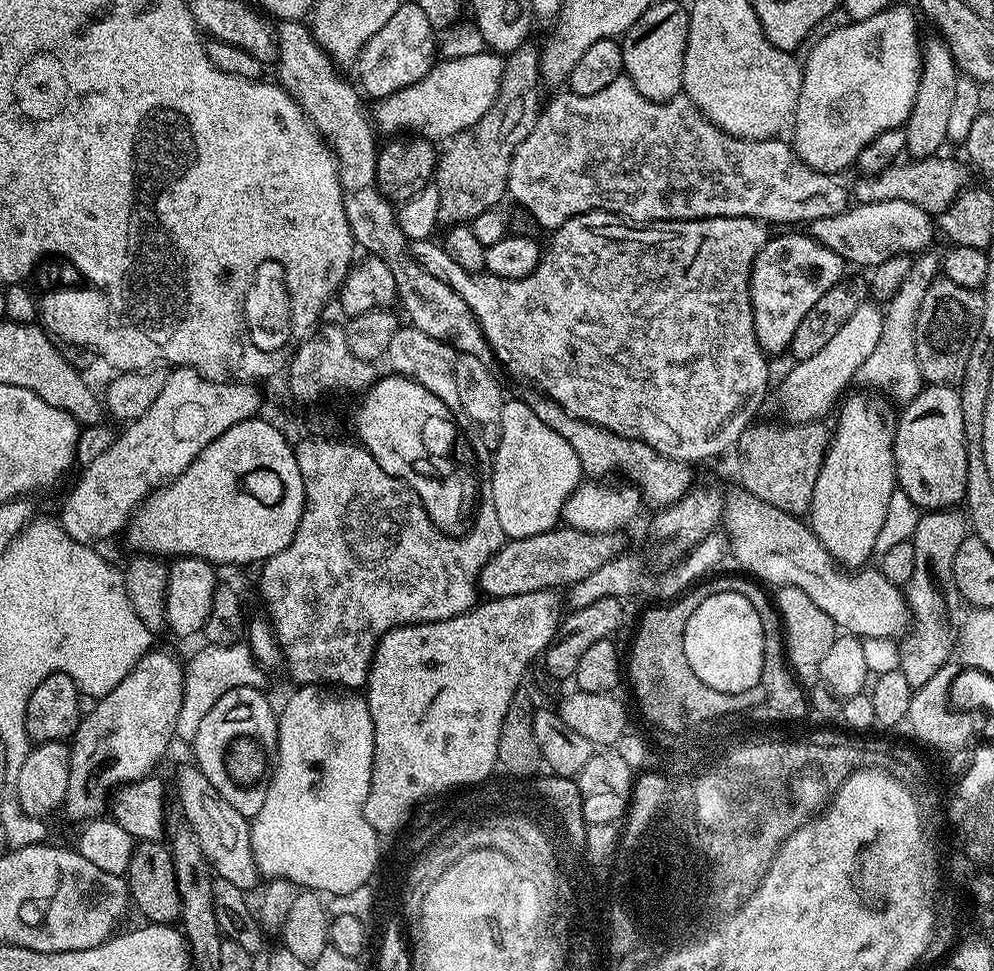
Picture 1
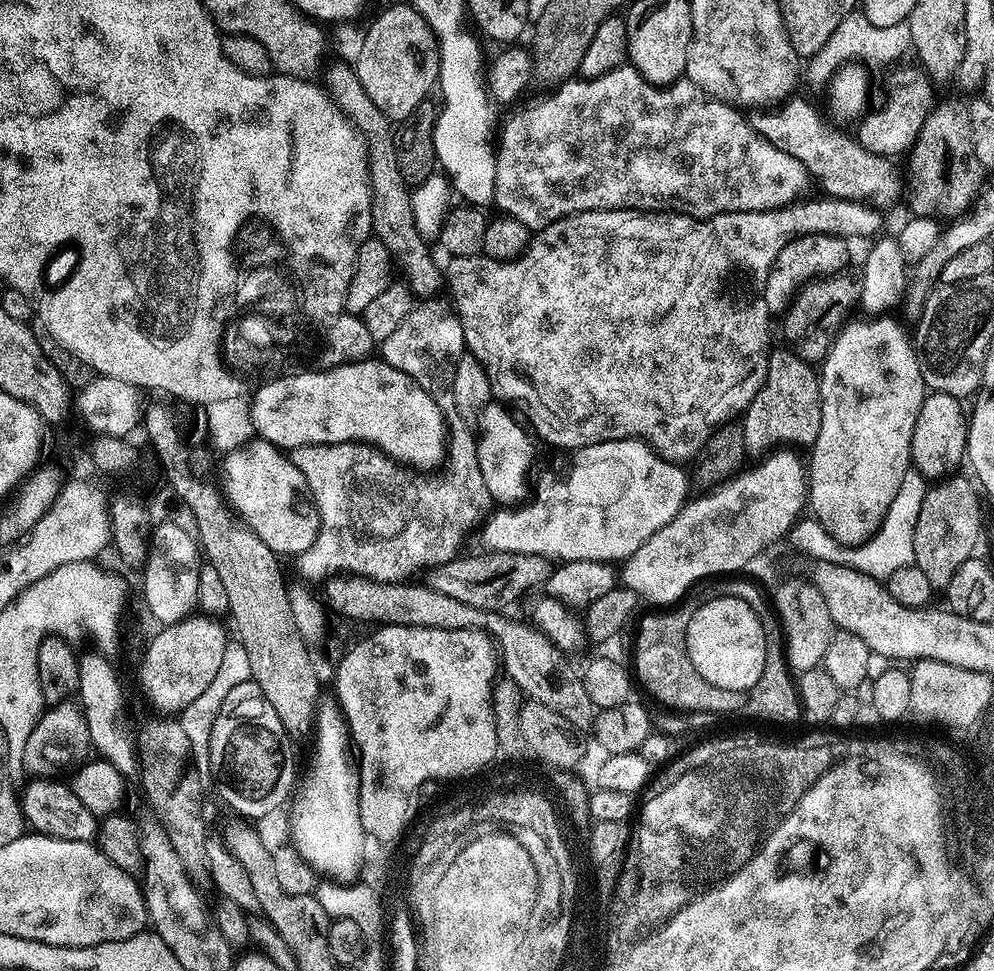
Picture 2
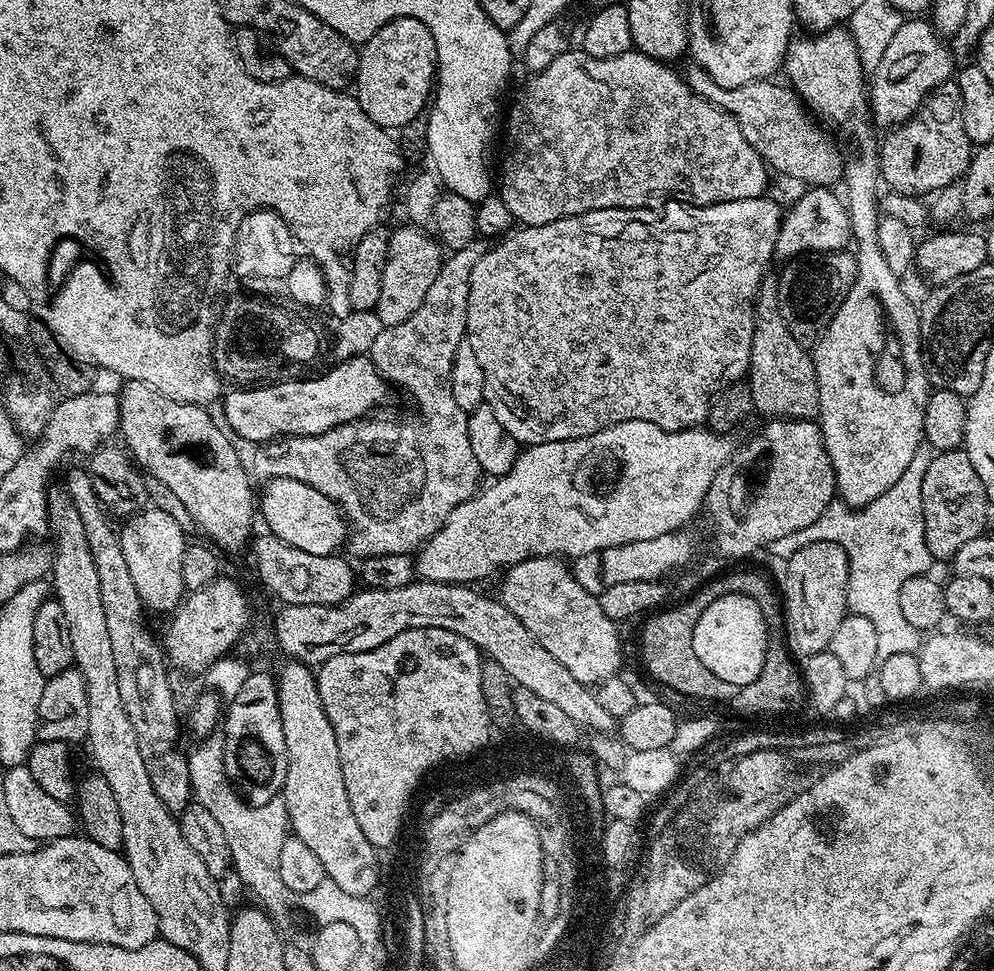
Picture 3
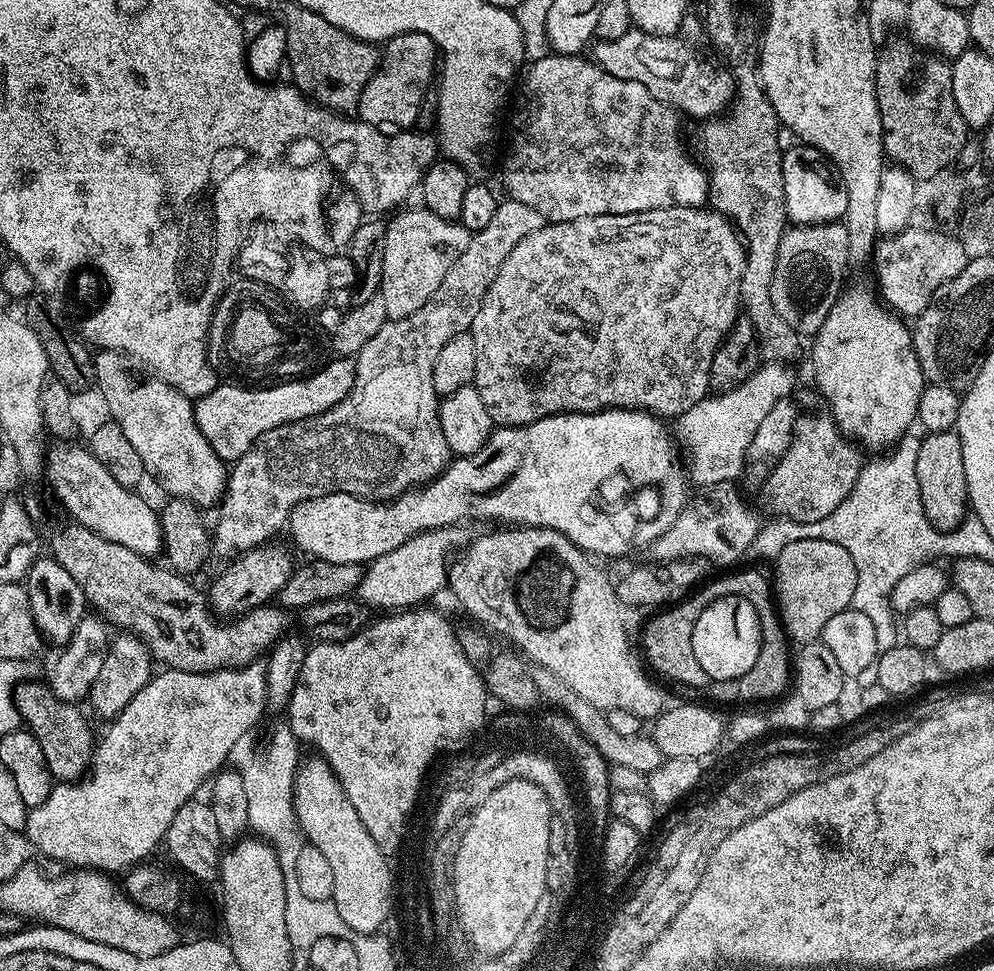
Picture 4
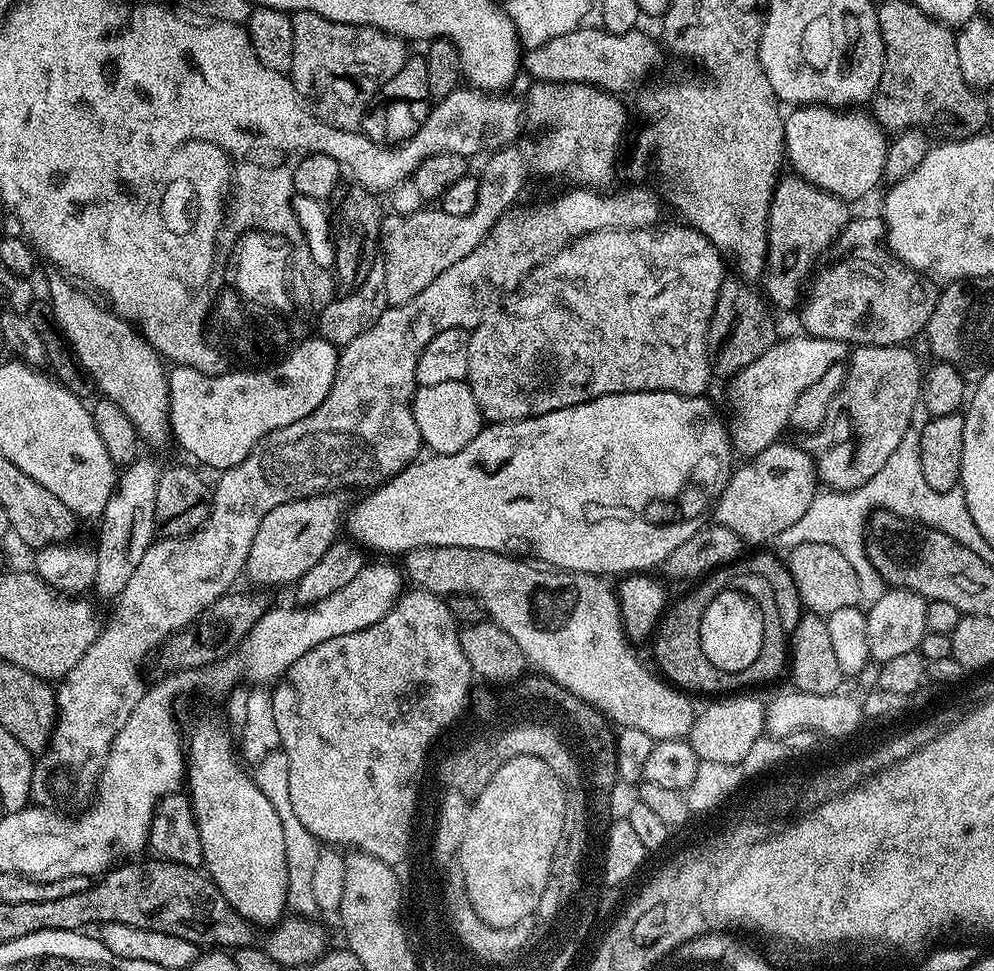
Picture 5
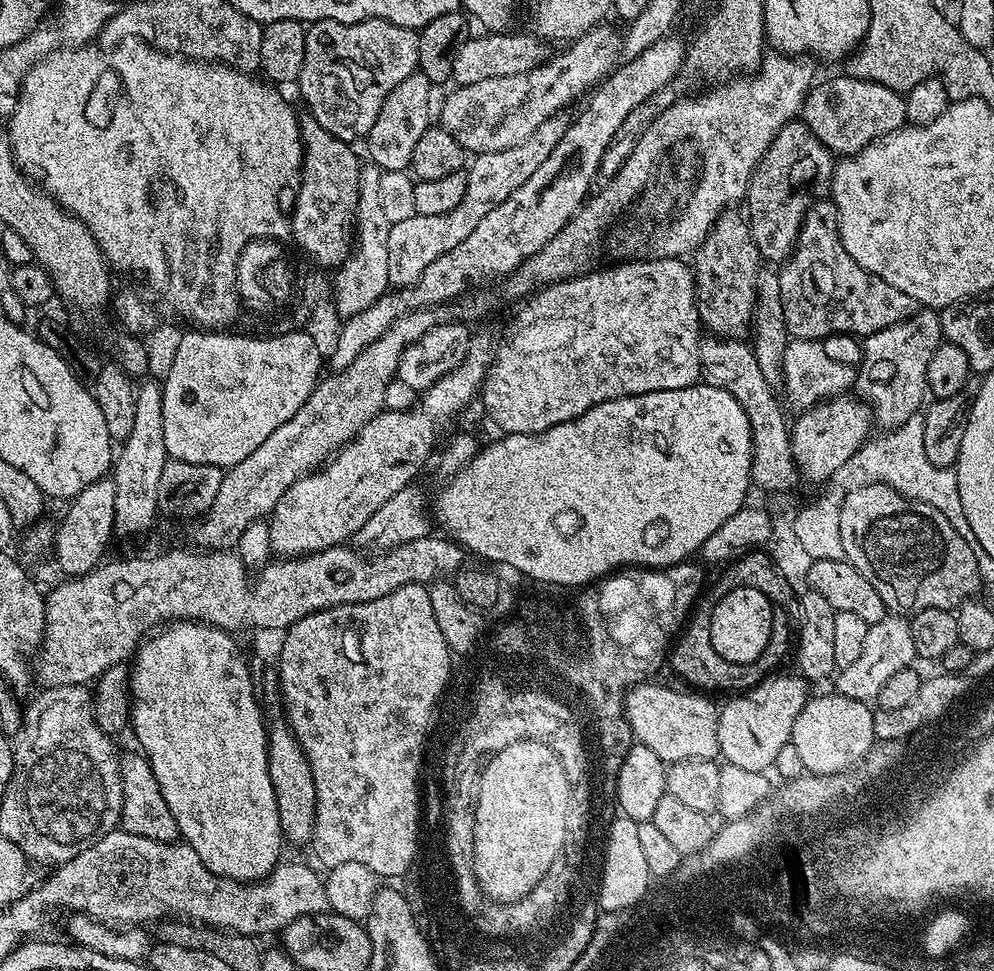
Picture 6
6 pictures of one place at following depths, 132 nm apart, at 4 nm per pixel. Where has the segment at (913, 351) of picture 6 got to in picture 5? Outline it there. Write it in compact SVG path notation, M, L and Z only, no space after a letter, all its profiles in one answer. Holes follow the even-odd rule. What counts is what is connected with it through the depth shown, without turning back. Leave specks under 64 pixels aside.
M857 345L850 356L852 365L824 416L824 425L809 438L806 451L816 463L816 475L821 485L838 492L849 492L865 485L870 478L882 470L886 461L894 454L898 444L911 429L912 416L918 408L920 390L923 384L922 367L911 347L896 345L894 347L870 347Z

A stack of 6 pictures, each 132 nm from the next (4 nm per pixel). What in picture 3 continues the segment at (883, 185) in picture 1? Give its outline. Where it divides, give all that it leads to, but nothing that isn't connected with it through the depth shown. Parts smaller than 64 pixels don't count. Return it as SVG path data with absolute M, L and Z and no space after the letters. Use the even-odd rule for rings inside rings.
M692 66L686 73L686 81L703 100L709 100L711 104L731 114L734 122L738 122L738 130L742 130L742 138L746 138L746 142L758 150L773 173L781 172L792 180L801 180L804 186L836 186L841 183L846 156L815 124L817 121L791 87L783 83L776 84L777 81L771 79L746 82L746 86L723 88L715 84L706 70L699 66Z

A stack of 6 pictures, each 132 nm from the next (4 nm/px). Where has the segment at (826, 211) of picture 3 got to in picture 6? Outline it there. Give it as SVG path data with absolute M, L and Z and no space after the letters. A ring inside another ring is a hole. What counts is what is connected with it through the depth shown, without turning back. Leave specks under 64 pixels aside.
M839 74L833 80L813 83L804 100L802 119L815 134L818 142L837 157L854 156L867 144L872 144L905 127L906 99L901 93L890 90L878 82L859 80Z

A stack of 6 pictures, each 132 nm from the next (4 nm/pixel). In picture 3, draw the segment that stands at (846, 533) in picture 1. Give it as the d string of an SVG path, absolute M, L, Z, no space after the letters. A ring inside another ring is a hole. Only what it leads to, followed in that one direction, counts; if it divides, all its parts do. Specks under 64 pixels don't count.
M864 140L860 144L860 153L853 160L851 157L845 163L844 175L842 177L842 189L844 188L842 199L848 209L850 230L852 231L852 244L854 245L854 255L856 258L854 286L850 286L850 294L846 294L842 306L838 306L834 318L815 341L814 347L816 349L813 347L810 352L814 366L816 367L816 377L818 378L818 398L820 399L818 423L820 425L820 433L824 435L826 454L834 472L839 499L851 509L865 508L867 504L874 502L874 498L886 494L886 490L890 490L890 486L894 486L894 482L898 482L898 478L902 478L902 474L906 472L906 466L910 466L914 454L922 447L924 439L924 415L926 414L926 402L928 401L928 393L930 391L928 371L924 369L924 353L920 351L920 314L917 305L915 303L912 305L911 298L904 293L904 288L900 285L900 282L902 282L901 277L890 270L890 265L887 264L882 250L878 246L878 222L882 214L878 209L878 191L876 192L876 187L881 187L881 184L877 145Z

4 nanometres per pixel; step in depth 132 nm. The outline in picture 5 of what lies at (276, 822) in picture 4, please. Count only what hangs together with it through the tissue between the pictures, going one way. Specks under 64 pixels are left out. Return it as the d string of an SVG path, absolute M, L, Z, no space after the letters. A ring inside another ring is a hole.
M277 750L261 762L255 769L254 779L256 785L270 798L270 806L278 810L278 822L282 822L282 830L286 838L286 870L288 871L288 908L297 916L309 918L317 915L318 909L314 902L314 894L310 890L312 879L314 879L314 866L318 863L318 854L322 851L320 841L306 830L306 826L298 820L294 814L294 806L290 806L290 770L286 762L286 754Z

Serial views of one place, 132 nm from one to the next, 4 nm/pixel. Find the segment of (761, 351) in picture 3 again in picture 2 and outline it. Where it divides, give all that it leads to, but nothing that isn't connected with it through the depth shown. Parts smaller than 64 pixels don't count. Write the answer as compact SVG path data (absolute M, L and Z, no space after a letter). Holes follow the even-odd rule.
M773 351L769 355L764 385L758 394L754 394L750 406L742 413L745 450L752 458L763 457L781 446L792 446L792 443L811 445L818 438L818 430L822 426L820 377L817 369L792 351L783 351Z

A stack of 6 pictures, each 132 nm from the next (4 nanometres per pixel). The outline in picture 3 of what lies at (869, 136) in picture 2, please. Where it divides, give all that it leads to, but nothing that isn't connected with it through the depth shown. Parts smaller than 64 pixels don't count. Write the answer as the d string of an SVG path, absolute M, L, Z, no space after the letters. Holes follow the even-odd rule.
M908 18L887 43L878 68L870 75L870 116L884 130L905 124L938 85L953 79L952 52L924 18Z

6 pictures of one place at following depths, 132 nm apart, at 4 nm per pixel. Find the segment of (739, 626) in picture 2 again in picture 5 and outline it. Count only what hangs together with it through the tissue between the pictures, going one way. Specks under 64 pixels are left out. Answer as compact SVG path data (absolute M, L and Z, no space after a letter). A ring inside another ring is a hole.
M729 586L723 592L713 598L713 601L706 606L701 616L701 648L706 658L710 658L710 662L714 666L718 666L721 670L728 672L741 672L746 670L746 666L750 666L750 662L754 662L754 658L758 658L758 650L762 650L762 614L759 612L759 606L754 603L742 591L735 587Z

